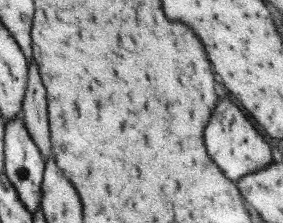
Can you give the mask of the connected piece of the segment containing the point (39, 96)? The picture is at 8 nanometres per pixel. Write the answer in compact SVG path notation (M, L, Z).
M28 63L27 88L23 99L21 115L30 138L39 147L46 162L52 155L50 151L50 133L48 133L48 113L46 113L46 89L40 81L36 63Z

